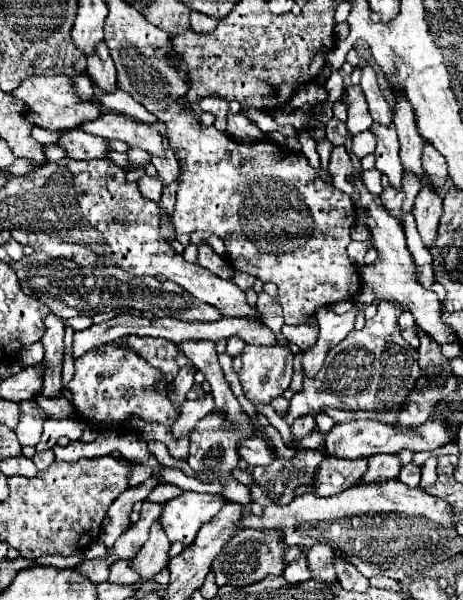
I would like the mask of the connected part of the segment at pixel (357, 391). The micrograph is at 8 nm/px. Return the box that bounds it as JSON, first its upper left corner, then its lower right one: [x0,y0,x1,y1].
[284,300,418,424]

